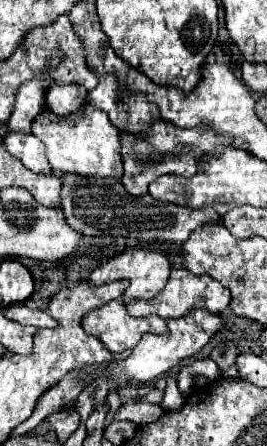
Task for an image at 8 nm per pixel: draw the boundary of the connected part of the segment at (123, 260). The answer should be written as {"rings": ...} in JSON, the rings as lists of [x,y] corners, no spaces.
{"rings":[[[130,249],[130,251],[114,257],[114,259],[110,259],[108,263],[100,265],[98,269],[94,269],[90,273],[90,277],[88,277],[88,285],[90,287],[100,287],[100,285],[106,285],[106,283],[116,281],[116,279],[126,279],[130,285],[128,285],[128,289],[122,295],[124,303],[130,303],[130,301],[150,301],[154,295],[158,295],[166,287],[168,275],[170,275],[170,259],[166,255],[162,255],[158,251]]]}

